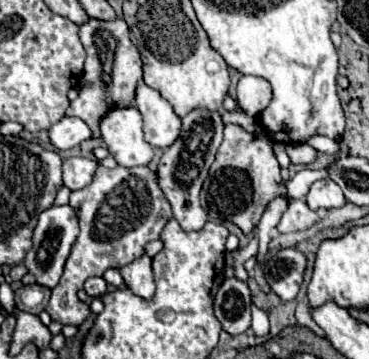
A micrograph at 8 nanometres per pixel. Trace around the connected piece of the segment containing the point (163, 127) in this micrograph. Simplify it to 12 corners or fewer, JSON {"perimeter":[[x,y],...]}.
{"perimeter":[[137,87],[135,107],[151,147],[167,149],[181,119],[151,87]]}

